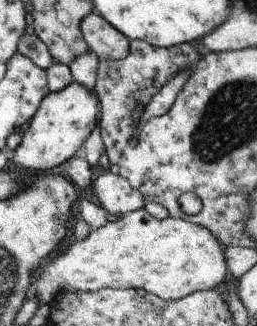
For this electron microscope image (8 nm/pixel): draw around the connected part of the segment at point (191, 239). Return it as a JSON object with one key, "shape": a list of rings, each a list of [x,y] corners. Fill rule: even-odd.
{"shape":[[[144,207],[139,208],[138,210],[129,212],[128,214],[119,216],[114,222],[107,222],[104,226],[101,226],[99,229],[90,231],[89,236],[86,240],[77,240],[71,248],[58,259],[53,260],[49,264],[45,264],[43,269],[40,269],[40,272],[36,275],[36,284],[33,285],[34,294],[40,300],[39,304],[53,304],[54,299],[60,297],[63,292],[74,289],[75,291],[97,291],[105,288],[113,289],[134,289],[142,288],[146,292],[152,292],[153,295],[159,296],[167,301],[175,301],[178,299],[183,299],[185,296],[191,295],[196,291],[207,291],[216,286],[220,286],[222,282],[226,282],[229,279],[230,272],[228,271],[228,265],[226,265],[226,258],[224,257],[224,248],[225,245],[222,244],[219,238],[213,234],[209,228],[206,228],[204,225],[196,224],[191,220],[186,220],[183,218],[174,218],[168,216],[166,219],[158,220],[155,217],[152,217]]]}

